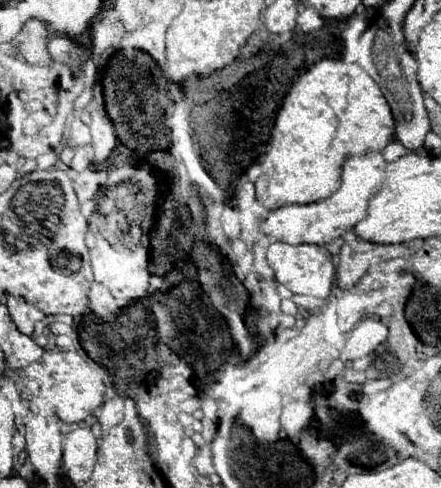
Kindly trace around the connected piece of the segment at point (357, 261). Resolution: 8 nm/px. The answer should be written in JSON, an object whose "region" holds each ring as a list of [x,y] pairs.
{"region":[[[351,230],[351,234],[345,236],[345,242],[339,252],[337,286],[341,290],[351,290],[369,272],[373,262],[403,258],[421,250],[421,246],[423,246],[423,240],[411,240],[411,242],[401,242],[401,244],[369,242],[369,240],[355,236]]]}

